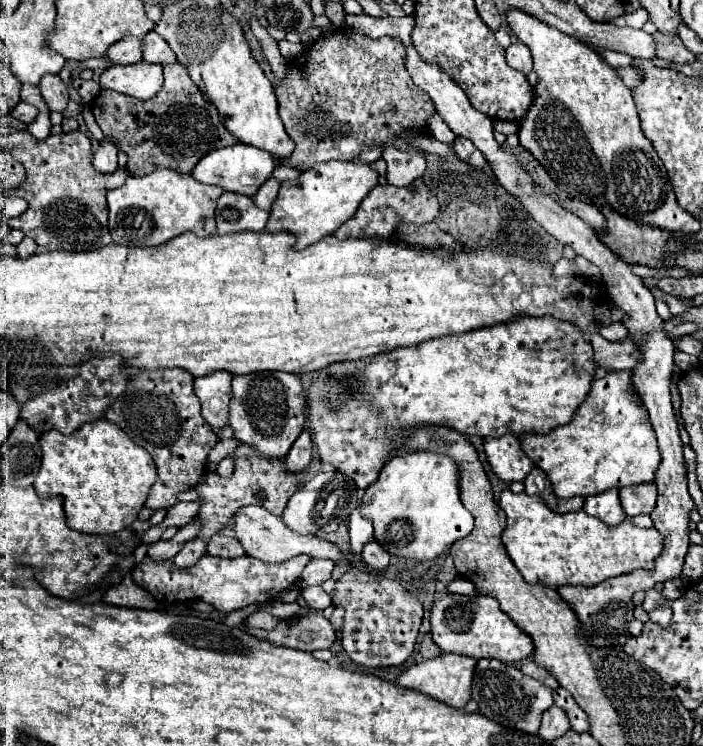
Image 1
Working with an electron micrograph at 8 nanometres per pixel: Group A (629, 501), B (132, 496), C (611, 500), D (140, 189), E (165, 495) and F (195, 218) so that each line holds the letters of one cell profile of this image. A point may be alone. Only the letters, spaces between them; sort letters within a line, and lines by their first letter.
A
B
C
D F
E

